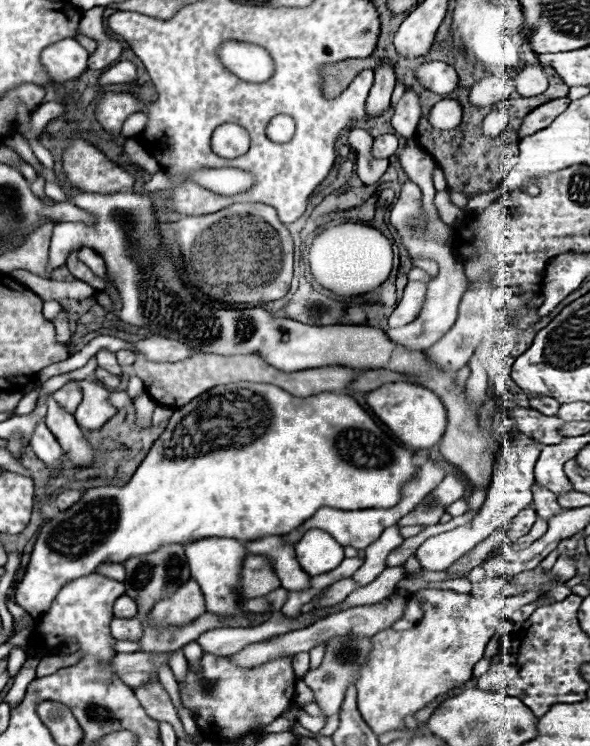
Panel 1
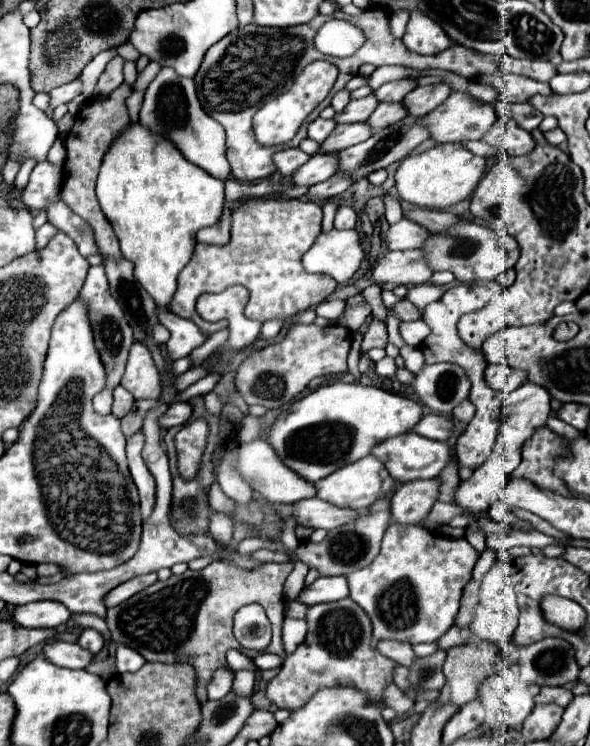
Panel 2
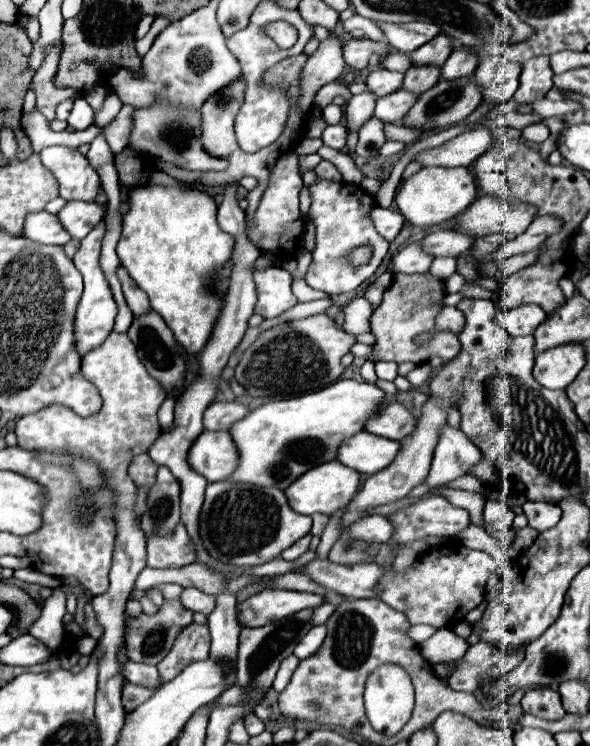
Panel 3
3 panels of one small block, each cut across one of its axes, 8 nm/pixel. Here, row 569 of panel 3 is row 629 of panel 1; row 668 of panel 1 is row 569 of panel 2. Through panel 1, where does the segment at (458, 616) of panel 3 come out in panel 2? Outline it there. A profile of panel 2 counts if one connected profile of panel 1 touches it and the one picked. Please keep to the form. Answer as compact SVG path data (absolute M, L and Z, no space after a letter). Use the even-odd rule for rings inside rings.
M390 524L382 540L382 550L374 558L374 564L356 570L348 576L350 598L368 614L372 622L372 634L376 640L398 640L410 644L434 642L454 624L456 612L460 608L462 590L472 578L472 568L476 560L478 552L468 544L466 538L446 538L442 534L428 532L420 526Z

